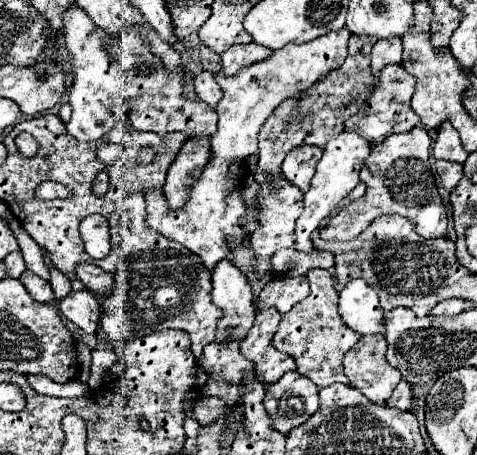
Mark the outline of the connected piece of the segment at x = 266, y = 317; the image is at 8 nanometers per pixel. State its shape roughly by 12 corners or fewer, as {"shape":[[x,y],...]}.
{"shape":[[262,309],[240,341],[266,387],[296,369],[290,355],[272,347],[280,313]]}

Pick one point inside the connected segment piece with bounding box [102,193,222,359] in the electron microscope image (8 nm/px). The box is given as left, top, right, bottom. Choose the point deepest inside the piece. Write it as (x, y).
(159, 285)

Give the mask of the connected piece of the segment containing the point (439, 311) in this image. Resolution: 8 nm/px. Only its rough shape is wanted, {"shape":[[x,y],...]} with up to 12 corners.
{"shape":[[442,301],[430,313],[454,315],[460,311],[460,301]]}

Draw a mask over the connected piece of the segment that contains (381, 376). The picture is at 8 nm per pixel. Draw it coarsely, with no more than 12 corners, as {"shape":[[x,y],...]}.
{"shape":[[362,337],[344,355],[350,385],[386,405],[402,375],[386,339]]}

